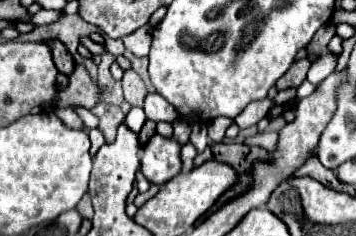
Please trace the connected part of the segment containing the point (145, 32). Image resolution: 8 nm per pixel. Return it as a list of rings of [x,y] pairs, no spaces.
[[[147,24],[147,26],[135,30],[133,34],[129,34],[129,36],[125,38],[125,42],[131,42],[133,54],[149,54],[149,46],[151,46],[151,30],[153,30],[153,26]]]

